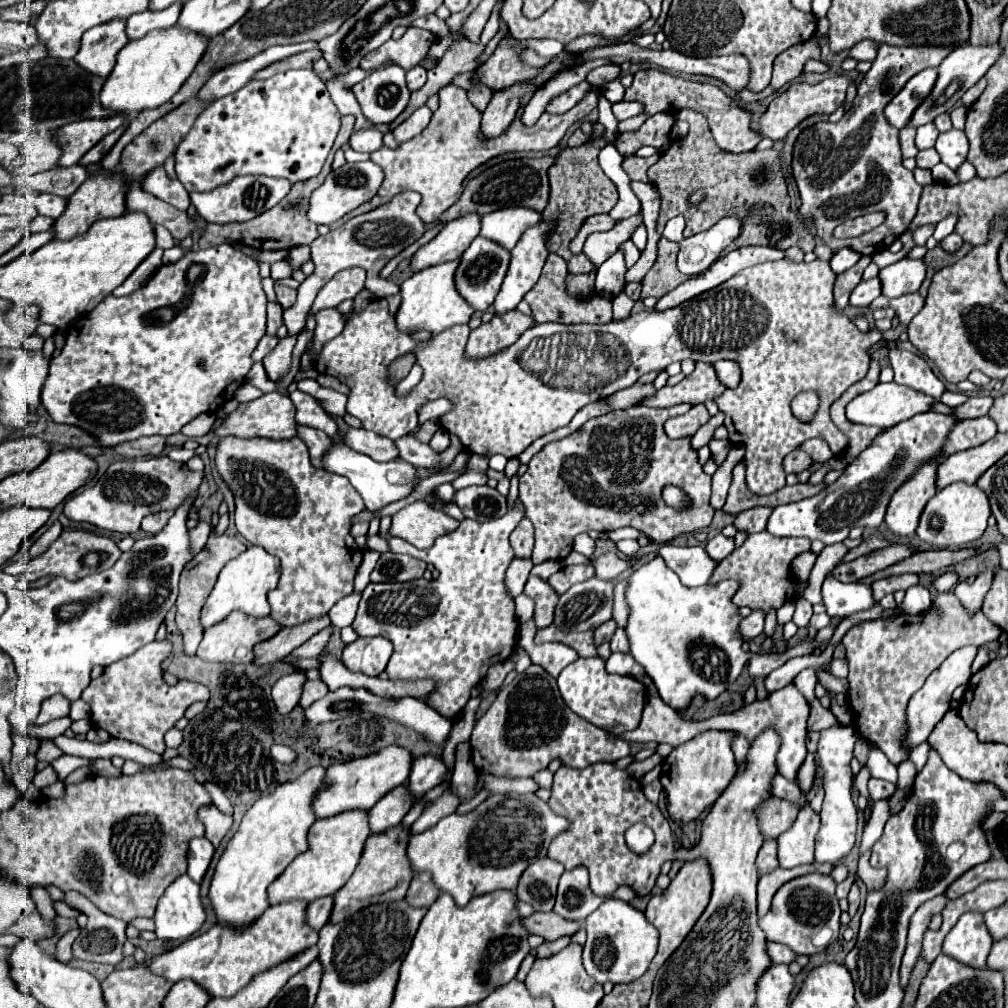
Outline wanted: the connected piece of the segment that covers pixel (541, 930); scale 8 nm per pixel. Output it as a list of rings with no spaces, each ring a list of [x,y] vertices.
[[[536,912],[530,918],[524,918],[524,924],[530,930],[530,934],[538,934],[544,940],[558,940],[562,936],[572,936],[580,928],[584,928],[584,922],[564,920],[554,912]]]

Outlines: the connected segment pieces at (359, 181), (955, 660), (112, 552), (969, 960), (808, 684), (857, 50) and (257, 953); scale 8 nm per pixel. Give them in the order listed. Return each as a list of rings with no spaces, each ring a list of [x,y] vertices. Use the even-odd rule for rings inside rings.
[[[372,160],[356,162],[356,164],[344,164],[342,168],[332,170],[328,174],[326,182],[318,190],[312,192],[308,218],[314,224],[332,224],[332,222],[340,220],[342,216],[346,216],[348,212],[352,212],[354,208],[358,208],[360,204],[372,200],[376,196],[376,192],[378,192],[382,182],[384,182],[384,172]]]
[[[964,646],[960,650],[956,650],[954,654],[950,654],[946,658],[946,662],[942,662],[942,666],[930,674],[930,678],[926,680],[926,684],[910,698],[910,704],[908,704],[908,746],[918,746],[922,742],[928,740],[928,734],[934,730],[936,722],[940,722],[940,718],[944,718],[944,714],[948,712],[950,708],[950,700],[952,700],[952,692],[966,684],[972,676],[970,672],[970,666],[976,658],[976,652],[978,648],[976,646]]]
[[[64,530],[58,540],[36,560],[28,562],[25,576],[30,582],[34,582],[42,576],[52,576],[52,578],[70,578],[70,580],[80,580],[90,574],[96,574],[100,570],[106,570],[114,566],[114,562],[120,558],[120,550],[114,540],[106,536],[98,536],[92,532],[84,530]]]
[[[966,912],[948,932],[944,940],[944,954],[966,966],[982,968],[986,966],[992,942],[994,940],[984,926],[984,916],[980,912]]]
[[[806,668],[802,670],[796,680],[794,680],[796,688],[806,696],[806,700],[814,700],[814,686],[816,686],[816,676],[814,676],[814,670],[812,668]]]
[[[864,40],[864,42],[858,42],[856,46],[852,46],[852,50],[850,50],[850,58],[854,58],[854,60],[858,60],[858,62],[862,62],[862,60],[874,60],[876,58],[876,42],[872,42],[872,40]]]
[[[290,900],[270,906],[256,922],[252,922],[252,926],[244,926],[240,930],[218,922],[206,934],[190,938],[178,948],[154,956],[148,964],[148,970],[156,976],[168,978],[170,982],[190,978],[204,986],[212,996],[230,998],[248,986],[256,974],[276,966],[286,958],[292,958],[294,954],[300,954],[318,942],[318,932],[304,922],[306,906],[308,902],[304,900]]]

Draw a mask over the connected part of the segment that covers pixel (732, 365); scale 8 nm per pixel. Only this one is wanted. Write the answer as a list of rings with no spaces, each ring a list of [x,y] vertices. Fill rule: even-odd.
[[[718,360],[714,364],[716,368],[716,374],[720,378],[720,382],[726,386],[726,388],[736,388],[738,382],[740,382],[740,366],[738,362],[734,360]]]

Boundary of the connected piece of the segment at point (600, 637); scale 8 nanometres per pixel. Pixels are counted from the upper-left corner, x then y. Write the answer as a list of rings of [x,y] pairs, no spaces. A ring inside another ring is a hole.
[[[608,620],[608,622],[604,622],[602,626],[598,626],[598,628],[594,630],[594,644],[600,646],[602,642],[608,642],[608,640],[612,638],[612,634],[616,632],[616,628],[618,628],[618,624],[616,624],[614,620]]]

